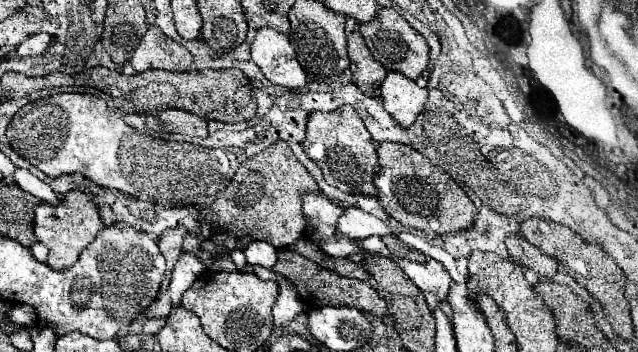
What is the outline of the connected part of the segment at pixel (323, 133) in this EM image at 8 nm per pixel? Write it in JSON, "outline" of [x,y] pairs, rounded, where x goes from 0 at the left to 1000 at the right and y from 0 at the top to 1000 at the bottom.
{"outline":[[[534,301],[525,318],[491,318],[481,352],[481,386],[475,403],[478,438],[503,477],[509,511],[547,551],[591,557],[585,506],[591,494],[591,420],[582,381],[569,358],[560,318],[547,301]]]}

